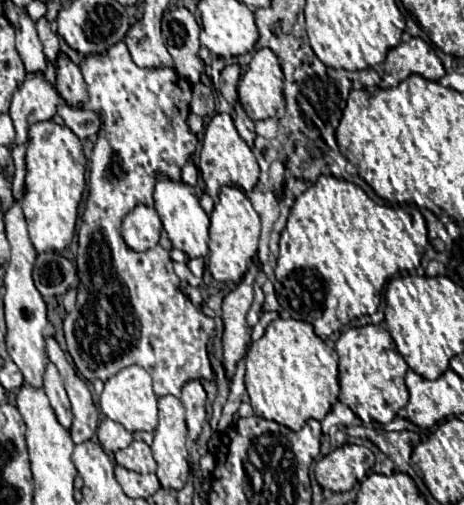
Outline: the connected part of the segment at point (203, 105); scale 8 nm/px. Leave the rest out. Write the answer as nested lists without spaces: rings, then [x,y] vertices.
[[[196,83],[192,87],[192,91],[194,91],[194,97],[190,103],[192,113],[196,113],[200,117],[214,115],[214,93],[212,93],[212,89],[206,87],[204,83]]]

